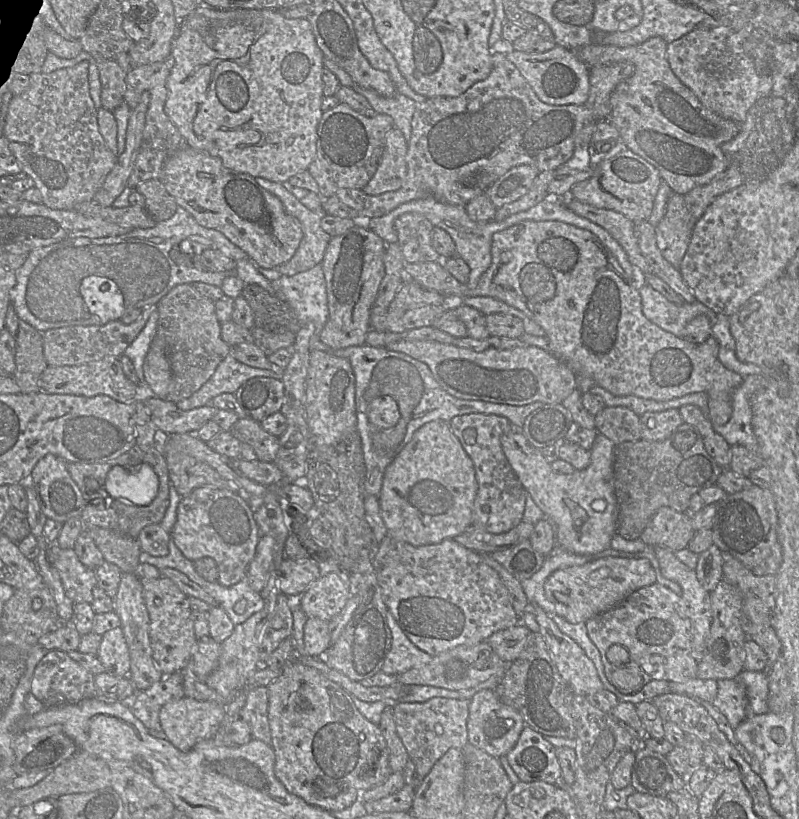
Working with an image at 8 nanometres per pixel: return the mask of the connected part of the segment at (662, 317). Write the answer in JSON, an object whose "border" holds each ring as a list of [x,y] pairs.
{"border":[[[645,283],[638,287],[644,316],[661,329],[682,338],[688,322],[698,315],[706,315],[713,326],[717,314],[698,302],[677,305]]]}

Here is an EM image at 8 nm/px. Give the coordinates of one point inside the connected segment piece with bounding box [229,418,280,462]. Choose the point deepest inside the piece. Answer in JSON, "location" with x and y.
{"location":[249,431]}

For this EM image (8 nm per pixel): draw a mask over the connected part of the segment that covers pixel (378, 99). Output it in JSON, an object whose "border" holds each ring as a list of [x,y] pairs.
{"border":[[[354,85],[356,92],[362,94],[377,114],[387,114],[393,118],[394,127],[399,129],[408,142],[412,133],[412,117],[417,108],[417,102],[397,92],[392,97],[383,97],[376,91]]]}

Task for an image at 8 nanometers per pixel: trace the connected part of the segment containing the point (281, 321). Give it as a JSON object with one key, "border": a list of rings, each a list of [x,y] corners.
{"border":[[[246,284],[241,295],[254,314],[255,326],[267,331],[297,334],[301,323],[290,306],[257,284]]]}

